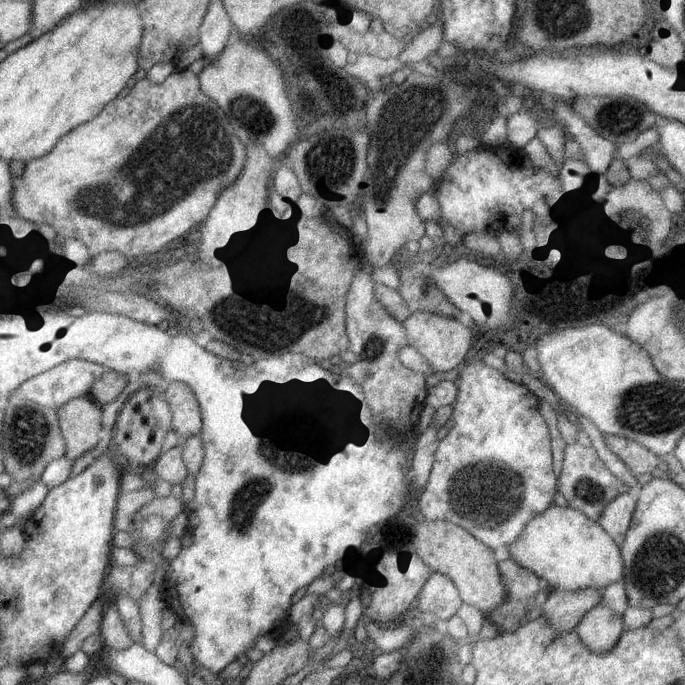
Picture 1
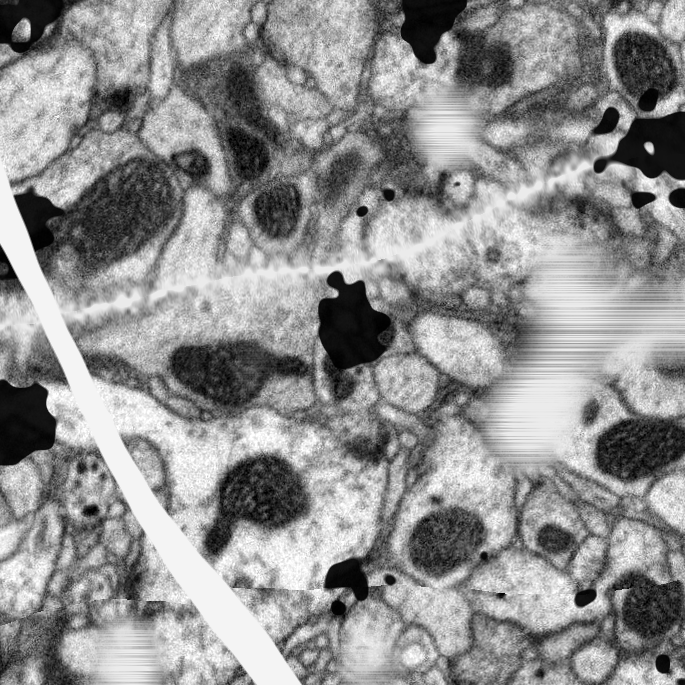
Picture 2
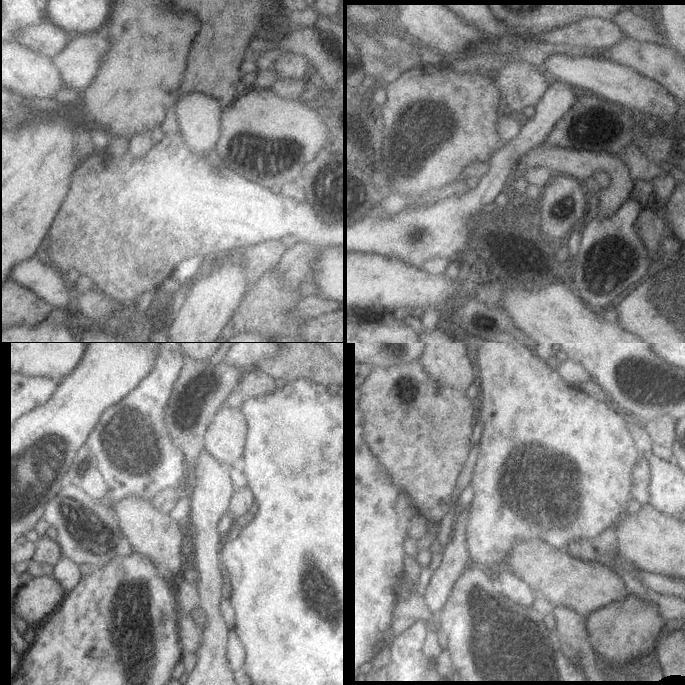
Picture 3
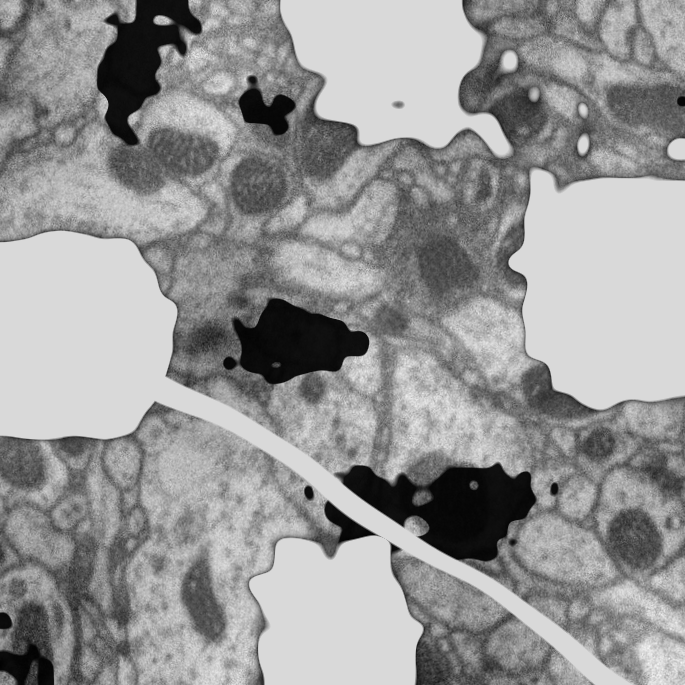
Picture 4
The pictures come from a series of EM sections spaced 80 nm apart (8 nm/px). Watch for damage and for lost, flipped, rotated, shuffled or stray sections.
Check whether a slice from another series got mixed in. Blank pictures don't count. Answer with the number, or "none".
none

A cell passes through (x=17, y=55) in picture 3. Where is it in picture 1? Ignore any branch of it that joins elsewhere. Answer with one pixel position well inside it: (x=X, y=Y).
(x=4, y=20)

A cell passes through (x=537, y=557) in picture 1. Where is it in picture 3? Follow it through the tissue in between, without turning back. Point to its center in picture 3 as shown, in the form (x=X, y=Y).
(x=653, y=544)

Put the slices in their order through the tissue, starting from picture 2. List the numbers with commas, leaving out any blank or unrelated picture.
2, 1, 4, 3

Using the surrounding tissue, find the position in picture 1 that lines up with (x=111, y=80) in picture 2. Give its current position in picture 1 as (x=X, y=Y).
(x=163, y=28)

